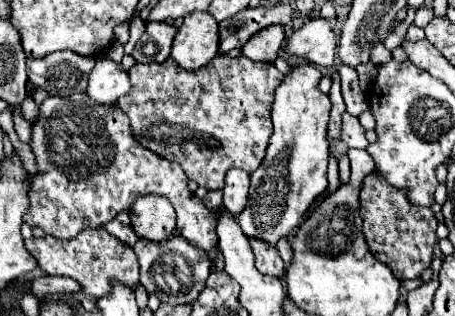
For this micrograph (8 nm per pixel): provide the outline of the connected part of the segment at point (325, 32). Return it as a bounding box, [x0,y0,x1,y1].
[285,18,335,68]

